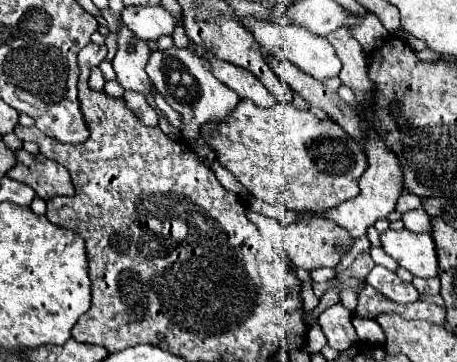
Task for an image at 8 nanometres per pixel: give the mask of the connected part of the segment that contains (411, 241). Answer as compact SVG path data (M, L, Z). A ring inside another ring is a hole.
M406 229L380 233L382 249L414 277L436 277L438 261L430 233L412 233Z

